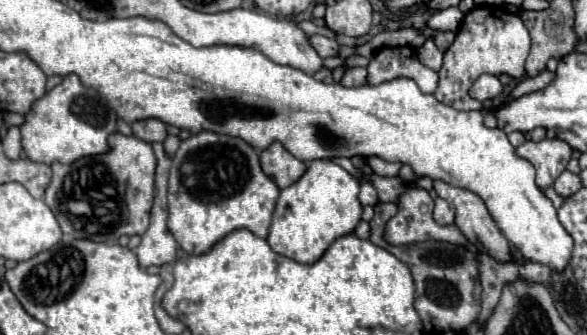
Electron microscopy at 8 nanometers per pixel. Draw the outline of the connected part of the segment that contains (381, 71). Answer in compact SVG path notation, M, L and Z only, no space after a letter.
M384 47L368 65L368 83L380 85L398 77L416 81L422 93L434 93L438 87L438 73L422 65L412 47Z

